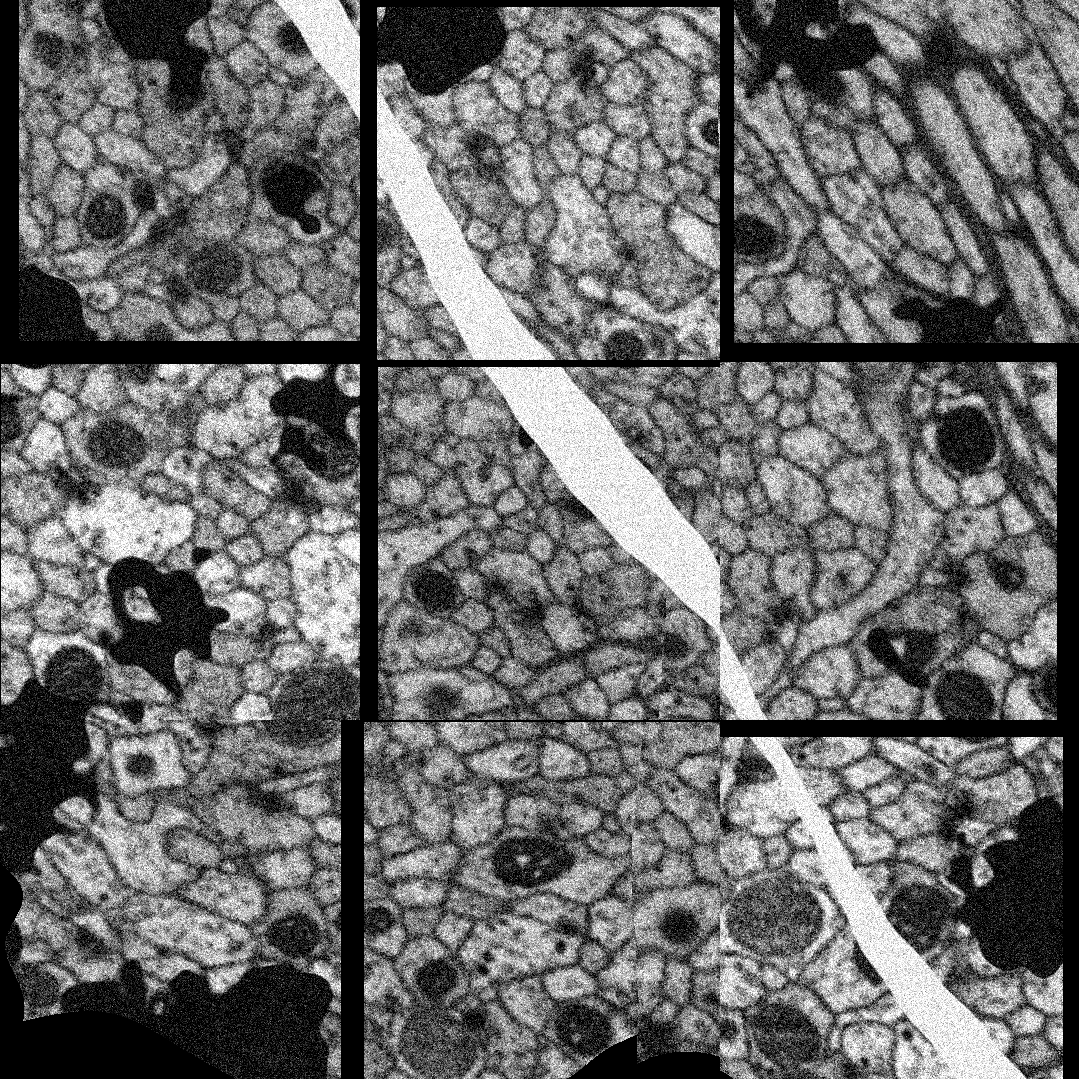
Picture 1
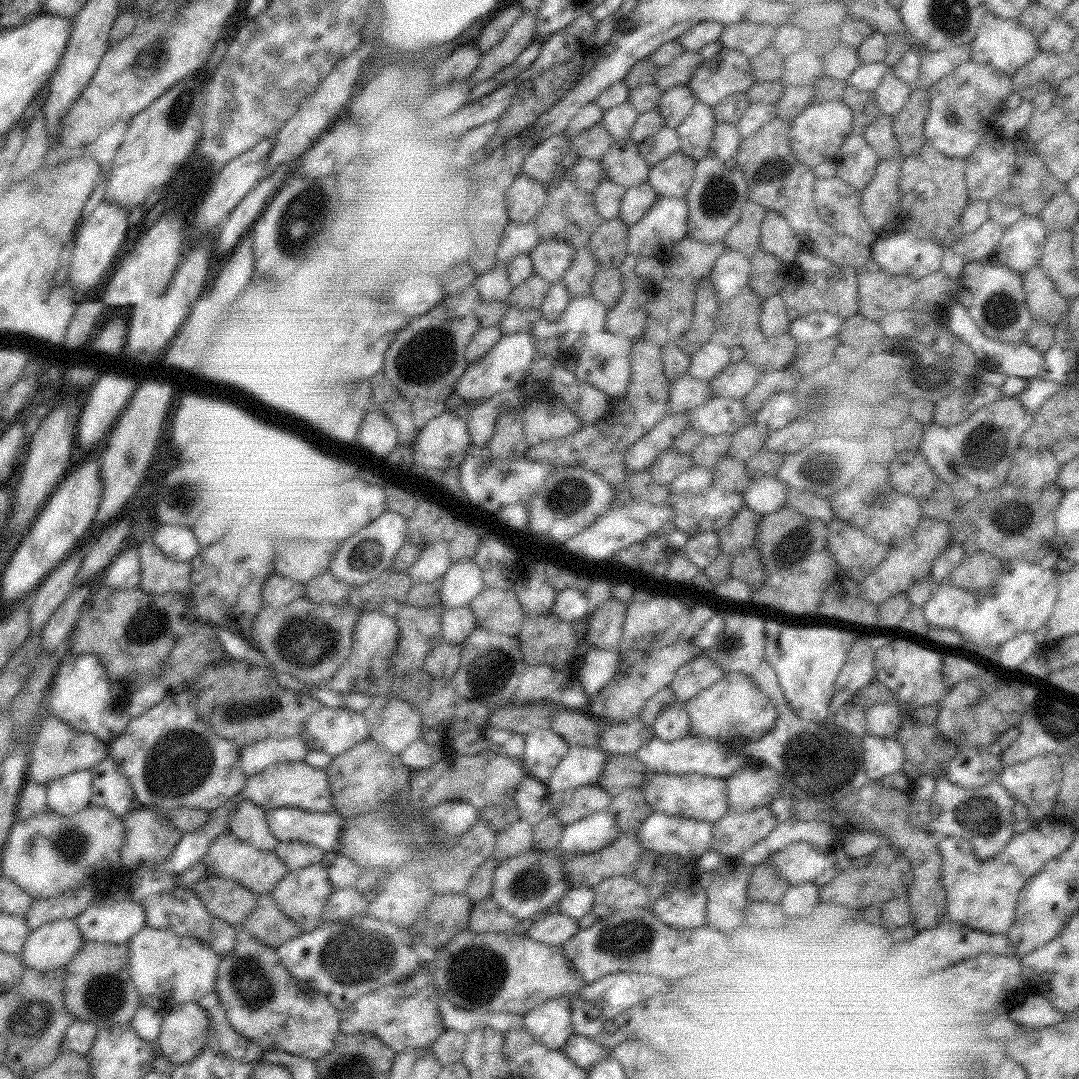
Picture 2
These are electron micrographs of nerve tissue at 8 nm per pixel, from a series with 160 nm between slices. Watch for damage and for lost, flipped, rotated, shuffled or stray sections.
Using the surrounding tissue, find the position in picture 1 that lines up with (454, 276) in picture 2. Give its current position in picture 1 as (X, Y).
(686, 155)

